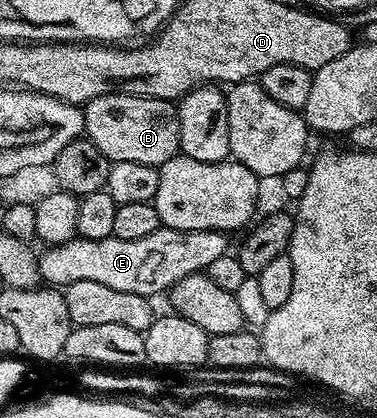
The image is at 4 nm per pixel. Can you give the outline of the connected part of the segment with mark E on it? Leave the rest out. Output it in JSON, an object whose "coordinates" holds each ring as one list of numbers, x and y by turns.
{"coordinates":[[161,226,154,229,146,237,138,237,138,241,122,241,111,235,100,241,74,238,65,243,57,243,49,246,45,255,39,256,40,277,45,284,56,289,69,287,74,281,98,281,98,285,106,285,109,289,119,289,121,293,138,293,155,297,163,296,182,277,190,277,207,272,208,266,223,255,229,254,229,236,222,231,211,231,210,229,170,229]]}

